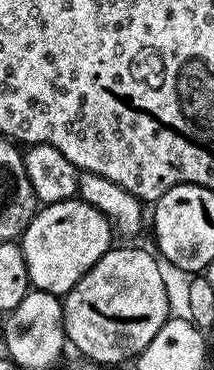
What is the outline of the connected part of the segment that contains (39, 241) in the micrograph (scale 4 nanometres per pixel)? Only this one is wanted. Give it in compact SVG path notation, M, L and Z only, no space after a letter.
M74 199L41 205L19 238L23 259L27 259L30 286L64 298L75 283L83 279L85 272L109 252L114 244L113 237L115 229L109 218L95 211L86 201Z

